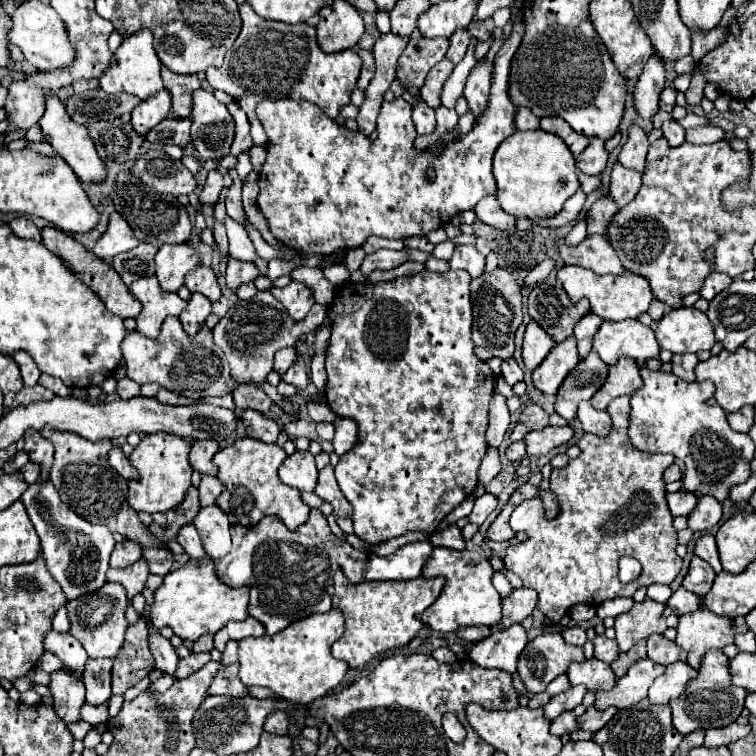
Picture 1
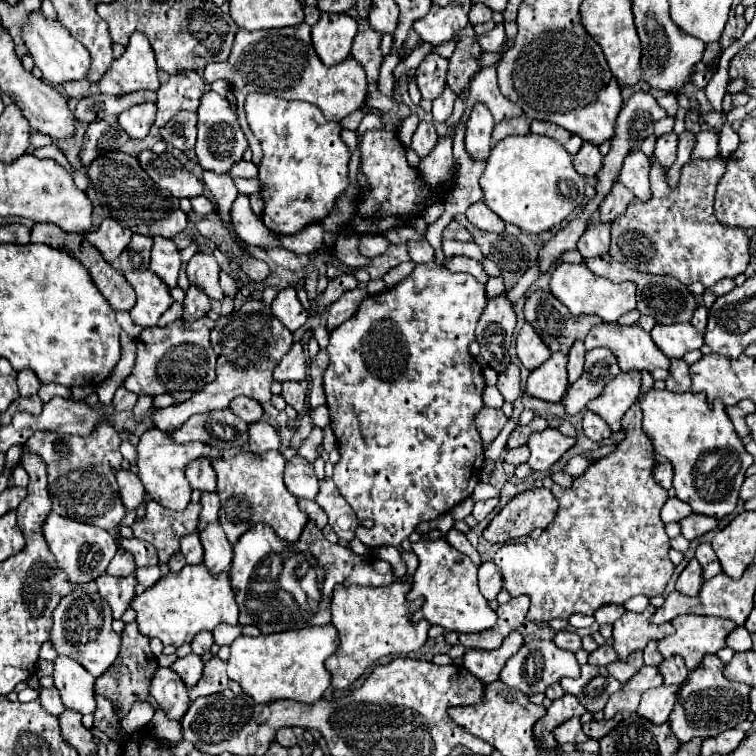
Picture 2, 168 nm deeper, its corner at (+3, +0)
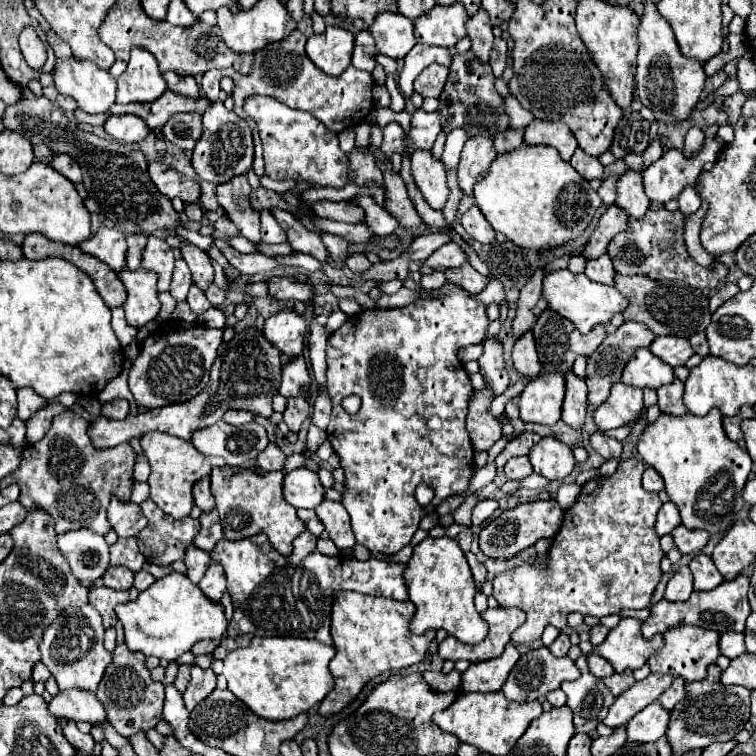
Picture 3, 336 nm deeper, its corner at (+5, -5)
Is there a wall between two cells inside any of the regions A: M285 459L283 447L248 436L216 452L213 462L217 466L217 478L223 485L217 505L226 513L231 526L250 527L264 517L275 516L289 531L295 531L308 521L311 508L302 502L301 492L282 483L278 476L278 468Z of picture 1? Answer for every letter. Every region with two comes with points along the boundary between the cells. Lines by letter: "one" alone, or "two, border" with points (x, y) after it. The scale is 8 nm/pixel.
A: one

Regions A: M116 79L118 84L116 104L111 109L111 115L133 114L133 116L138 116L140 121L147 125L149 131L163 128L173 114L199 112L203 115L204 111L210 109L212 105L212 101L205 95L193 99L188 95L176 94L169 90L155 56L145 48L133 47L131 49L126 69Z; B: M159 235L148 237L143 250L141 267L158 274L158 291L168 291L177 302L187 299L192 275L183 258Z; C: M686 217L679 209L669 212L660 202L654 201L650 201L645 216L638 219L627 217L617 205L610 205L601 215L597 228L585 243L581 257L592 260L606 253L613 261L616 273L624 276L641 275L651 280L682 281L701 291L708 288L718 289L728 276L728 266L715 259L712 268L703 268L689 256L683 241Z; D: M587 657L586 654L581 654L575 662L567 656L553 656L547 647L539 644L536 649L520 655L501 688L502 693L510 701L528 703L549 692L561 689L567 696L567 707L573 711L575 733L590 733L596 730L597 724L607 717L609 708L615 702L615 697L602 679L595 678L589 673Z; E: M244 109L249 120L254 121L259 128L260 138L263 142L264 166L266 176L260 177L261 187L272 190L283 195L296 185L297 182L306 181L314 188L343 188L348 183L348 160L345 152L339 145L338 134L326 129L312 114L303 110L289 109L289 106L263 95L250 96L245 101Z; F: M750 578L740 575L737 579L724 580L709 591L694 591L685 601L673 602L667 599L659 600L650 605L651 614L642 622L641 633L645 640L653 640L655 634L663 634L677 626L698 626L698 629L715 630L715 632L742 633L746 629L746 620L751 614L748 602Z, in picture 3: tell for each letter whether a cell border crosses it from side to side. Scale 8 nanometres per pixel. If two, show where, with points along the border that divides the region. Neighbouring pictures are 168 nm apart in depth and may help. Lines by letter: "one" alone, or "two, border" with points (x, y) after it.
A: two, border (167, 88), (155, 100), (145, 104), (140, 102), (116, 103)
B: two, border (177, 255), (173, 262), (168, 290)
C: two, border (629, 217), (626, 227), (607, 245), (606, 252)
D: two, border (575, 662), (574, 664), (580, 674), (575, 679), (566, 680), (560, 688)
E: two, border (266, 176), (268, 175), (278, 180), (290, 177), (296, 182)
F: one

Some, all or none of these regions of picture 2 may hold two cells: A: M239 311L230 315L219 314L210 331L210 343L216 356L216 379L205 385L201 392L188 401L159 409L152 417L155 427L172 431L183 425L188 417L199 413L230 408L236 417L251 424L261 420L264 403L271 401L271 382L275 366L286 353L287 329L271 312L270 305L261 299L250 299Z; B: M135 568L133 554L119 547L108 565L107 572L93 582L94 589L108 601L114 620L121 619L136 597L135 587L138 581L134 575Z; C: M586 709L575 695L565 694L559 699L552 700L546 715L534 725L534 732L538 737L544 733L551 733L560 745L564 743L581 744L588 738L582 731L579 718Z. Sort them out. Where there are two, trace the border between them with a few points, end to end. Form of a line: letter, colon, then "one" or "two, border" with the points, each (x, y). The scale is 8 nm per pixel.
A: two, border (261, 404), (253, 398), (240, 395), (236, 396), (228, 407)
B: two, border (106, 572), (115, 576), (133, 574)
C: two, border (578, 718), (570, 716), (557, 724), (551, 732)

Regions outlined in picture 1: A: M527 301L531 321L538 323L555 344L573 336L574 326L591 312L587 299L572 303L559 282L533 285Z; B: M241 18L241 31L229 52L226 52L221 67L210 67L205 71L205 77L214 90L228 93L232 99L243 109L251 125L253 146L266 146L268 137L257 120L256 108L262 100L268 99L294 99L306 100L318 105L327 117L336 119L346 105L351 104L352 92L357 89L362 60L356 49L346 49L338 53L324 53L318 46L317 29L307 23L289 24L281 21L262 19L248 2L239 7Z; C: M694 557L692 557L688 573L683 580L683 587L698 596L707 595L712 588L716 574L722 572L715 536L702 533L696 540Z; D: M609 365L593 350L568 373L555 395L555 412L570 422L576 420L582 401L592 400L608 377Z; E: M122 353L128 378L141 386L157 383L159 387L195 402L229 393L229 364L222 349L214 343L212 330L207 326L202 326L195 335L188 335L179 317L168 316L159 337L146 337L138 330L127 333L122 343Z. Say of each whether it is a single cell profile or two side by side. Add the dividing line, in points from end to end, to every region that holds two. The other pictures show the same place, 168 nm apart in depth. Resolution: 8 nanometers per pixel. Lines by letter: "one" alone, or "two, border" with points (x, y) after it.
A: one
B: one
C: two, border (694, 554), (705, 560), (716, 573)
D: one
E: one

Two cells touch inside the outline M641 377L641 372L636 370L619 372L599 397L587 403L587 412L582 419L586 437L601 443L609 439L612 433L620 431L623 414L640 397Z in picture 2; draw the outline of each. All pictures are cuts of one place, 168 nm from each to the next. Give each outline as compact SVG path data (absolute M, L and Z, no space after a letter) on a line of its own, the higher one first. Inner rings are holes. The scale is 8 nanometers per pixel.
M636 370L619 372L599 397L587 403L587 410L601 416L609 424L612 433L619 432L623 414L640 397L641 377L641 372Z
M593 411L585 412L583 421L583 433L591 441L596 441L596 443L601 443L605 439L609 439L612 435L612 429L610 429L609 424L601 418L601 416L593 413Z

